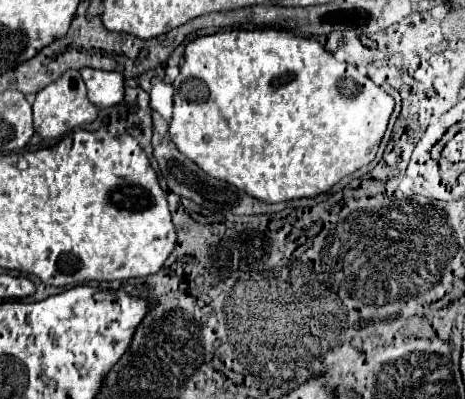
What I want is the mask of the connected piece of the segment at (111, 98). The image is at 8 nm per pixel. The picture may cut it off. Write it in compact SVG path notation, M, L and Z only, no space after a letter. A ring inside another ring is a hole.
M81 69L83 81L87 85L87 97L97 107L111 107L123 101L125 79L117 71Z

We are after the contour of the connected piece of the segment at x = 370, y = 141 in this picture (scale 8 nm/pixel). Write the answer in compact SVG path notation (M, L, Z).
M233 29L233 31L219 31L219 33L205 35L205 37L191 41L185 47L185 63L177 79L173 81L173 87L175 87L175 109L173 109L173 117L169 125L169 135L175 147L187 159L197 163L207 175L227 181L235 185L237 189L247 191L247 195L265 203L281 203L281 201L291 201L291 199L301 199L301 197L317 197L329 191L343 177L355 173L359 167L369 165L375 159L377 147L383 139L383 133L387 129L389 117L395 107L393 97L385 89L375 85L367 75L359 73L357 67L349 63L339 63L319 41L297 37L293 33L285 33L277 29L255 29L255 31Z

